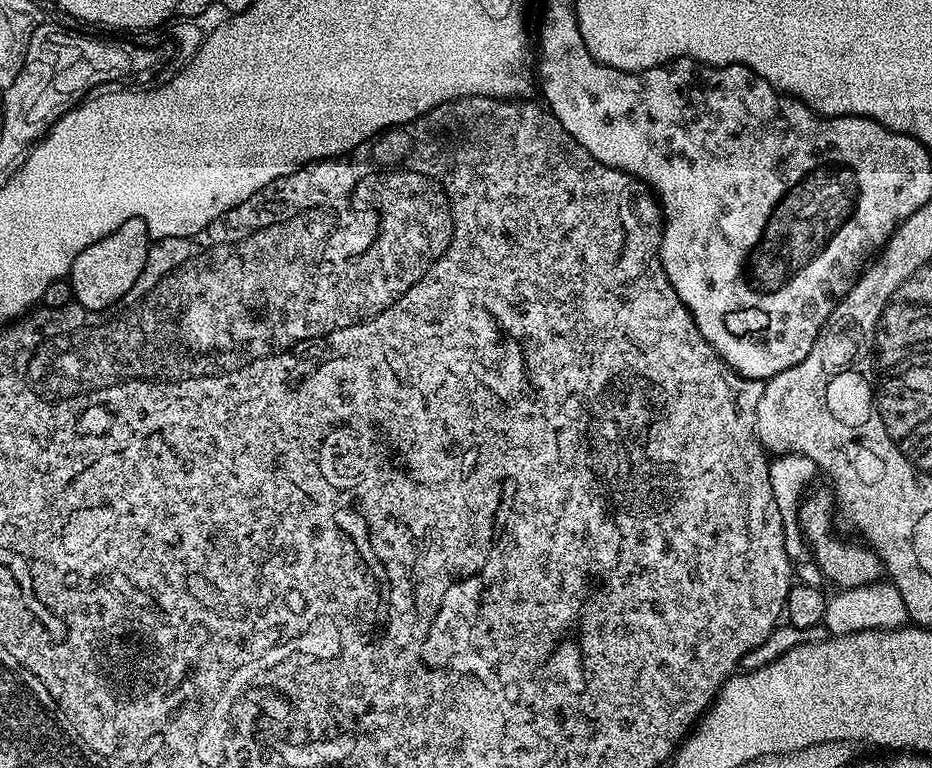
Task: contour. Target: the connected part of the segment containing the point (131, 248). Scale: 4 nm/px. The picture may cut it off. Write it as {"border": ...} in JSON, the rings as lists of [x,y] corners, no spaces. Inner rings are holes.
{"border":[[[130,218],[122,222],[118,230],[106,234],[106,238],[94,242],[94,246],[86,246],[86,250],[74,258],[70,273],[75,303],[87,312],[101,312],[114,307],[132,289],[134,282],[138,282],[146,266],[149,247],[148,227],[142,218]]]}

